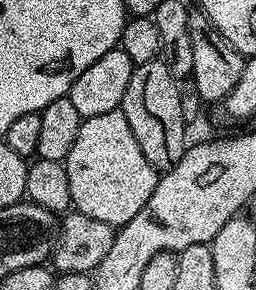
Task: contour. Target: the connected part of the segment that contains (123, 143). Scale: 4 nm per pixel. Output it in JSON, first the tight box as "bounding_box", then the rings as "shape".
{"bounding_box":[62,108,158,230],"shape":[[[120,108],[110,110],[110,114],[83,117],[78,138],[74,138],[74,146],[62,163],[66,178],[70,178],[72,208],[86,218],[106,222],[113,230],[128,224],[150,202],[158,179],[157,168],[142,154],[142,146],[138,146],[138,138],[134,138],[134,130],[130,130],[130,122]]]}

